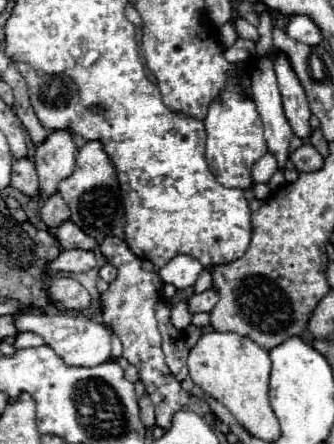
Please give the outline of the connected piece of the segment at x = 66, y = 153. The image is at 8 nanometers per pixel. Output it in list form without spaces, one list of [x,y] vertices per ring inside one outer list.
[[[70,129],[52,131],[42,145],[38,145],[38,151],[34,155],[36,159],[36,171],[40,177],[40,197],[48,199],[52,193],[56,193],[58,183],[72,175],[76,165],[78,147],[72,139]]]

